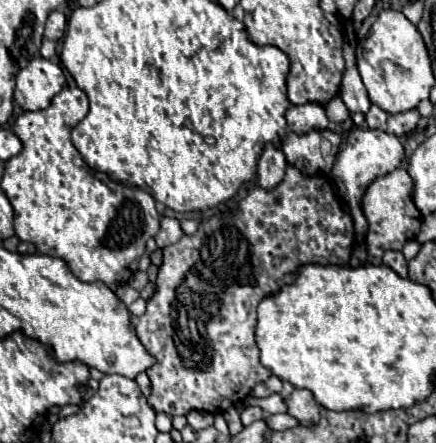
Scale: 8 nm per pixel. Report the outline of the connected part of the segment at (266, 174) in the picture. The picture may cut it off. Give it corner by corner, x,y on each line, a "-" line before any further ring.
269,142
259,158
259,164
257,164
259,186
263,186
267,190
275,188
283,180
285,168
287,168
287,160
285,160
283,150

